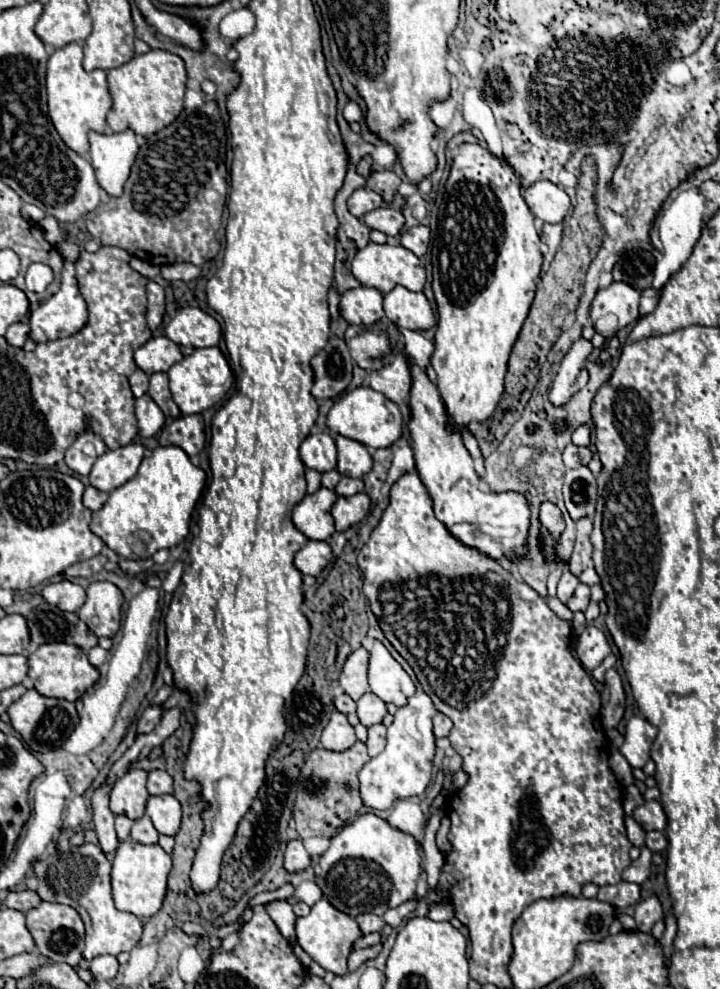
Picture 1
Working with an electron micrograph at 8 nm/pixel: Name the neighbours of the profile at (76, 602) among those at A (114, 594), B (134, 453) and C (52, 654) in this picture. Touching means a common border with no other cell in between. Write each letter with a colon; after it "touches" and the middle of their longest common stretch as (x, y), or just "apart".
A: touches (85, 599)
B: apart
C: apart

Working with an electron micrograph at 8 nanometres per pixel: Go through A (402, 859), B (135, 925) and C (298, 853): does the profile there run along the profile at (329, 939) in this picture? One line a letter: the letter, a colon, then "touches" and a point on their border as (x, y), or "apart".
A: touches (337, 908)
B: apart
C: apart

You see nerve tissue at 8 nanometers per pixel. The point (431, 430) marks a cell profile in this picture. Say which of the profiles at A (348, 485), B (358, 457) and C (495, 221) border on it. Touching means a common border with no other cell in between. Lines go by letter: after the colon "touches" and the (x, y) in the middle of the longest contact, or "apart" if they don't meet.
A: apart
B: apart
C: touches (442, 405)

